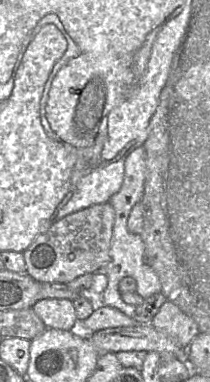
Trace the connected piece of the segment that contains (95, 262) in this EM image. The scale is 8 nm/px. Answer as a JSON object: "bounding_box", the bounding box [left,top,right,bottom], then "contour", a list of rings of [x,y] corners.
{"bounding_box":[23,202,114,284],"contour":[[[106,202],[76,211],[56,221],[23,252],[26,273],[40,283],[68,284],[81,275],[102,271],[109,261],[114,216],[112,205]]]}

